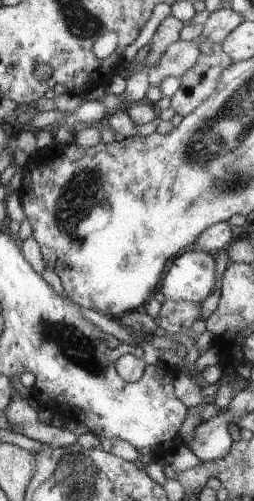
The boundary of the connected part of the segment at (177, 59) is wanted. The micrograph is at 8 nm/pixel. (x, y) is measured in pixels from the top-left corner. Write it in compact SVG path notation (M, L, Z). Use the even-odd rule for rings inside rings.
M178 39L174 41L161 54L160 60L155 68L149 72L150 86L160 86L160 83L169 76L182 76L196 61L199 55L197 40L185 41Z

